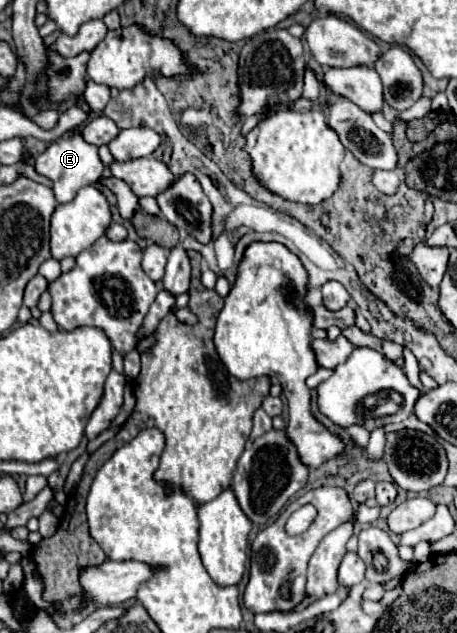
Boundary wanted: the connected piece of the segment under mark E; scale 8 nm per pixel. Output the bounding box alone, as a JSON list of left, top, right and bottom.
[35,135,103,203]

